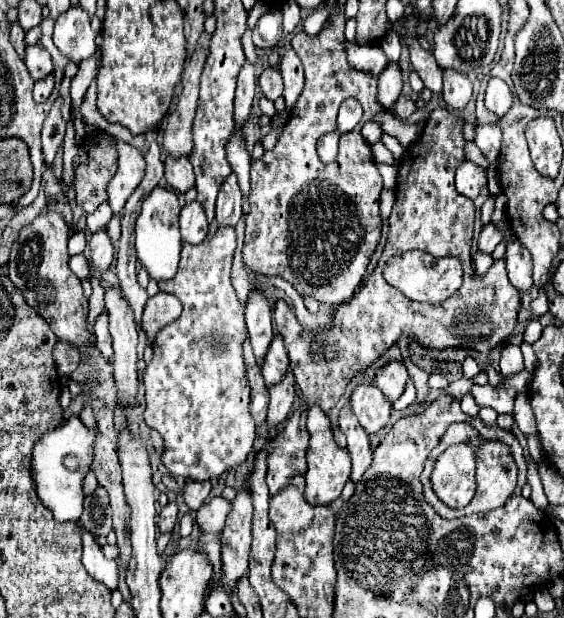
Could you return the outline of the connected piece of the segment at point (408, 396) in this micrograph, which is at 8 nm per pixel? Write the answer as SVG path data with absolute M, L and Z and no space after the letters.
M412 381L406 385L406 391L402 393L402 397L394 403L394 409L406 409L412 401L414 401L414 397L416 397L416 391L414 391L414 385L412 385Z

